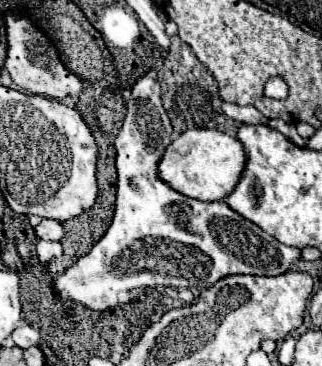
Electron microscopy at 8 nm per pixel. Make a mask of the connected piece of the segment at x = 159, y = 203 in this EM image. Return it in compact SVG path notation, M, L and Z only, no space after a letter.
M152 67L134 83L122 129L114 141L118 191L112 225L88 255L78 257L72 267L52 279L56 299L64 309L80 305L90 311L106 311L116 307L120 291L154 285L206 289L218 279L238 273L276 277L290 271L292 263L300 259L300 249L282 245L258 225L230 211L226 203L204 203L178 195L158 179L158 159L170 145L172 125L160 101L156 73Z

